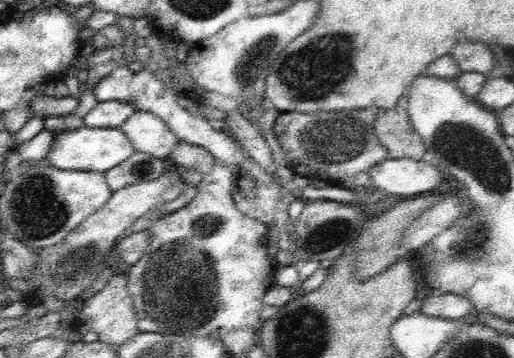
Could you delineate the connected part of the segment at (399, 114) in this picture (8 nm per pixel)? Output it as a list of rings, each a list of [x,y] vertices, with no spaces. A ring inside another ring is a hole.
[[[402,95],[398,103],[390,110],[380,110],[375,119],[375,134],[378,141],[387,149],[390,159],[411,157],[416,161],[423,159],[424,142],[415,133],[407,114],[409,96]]]

